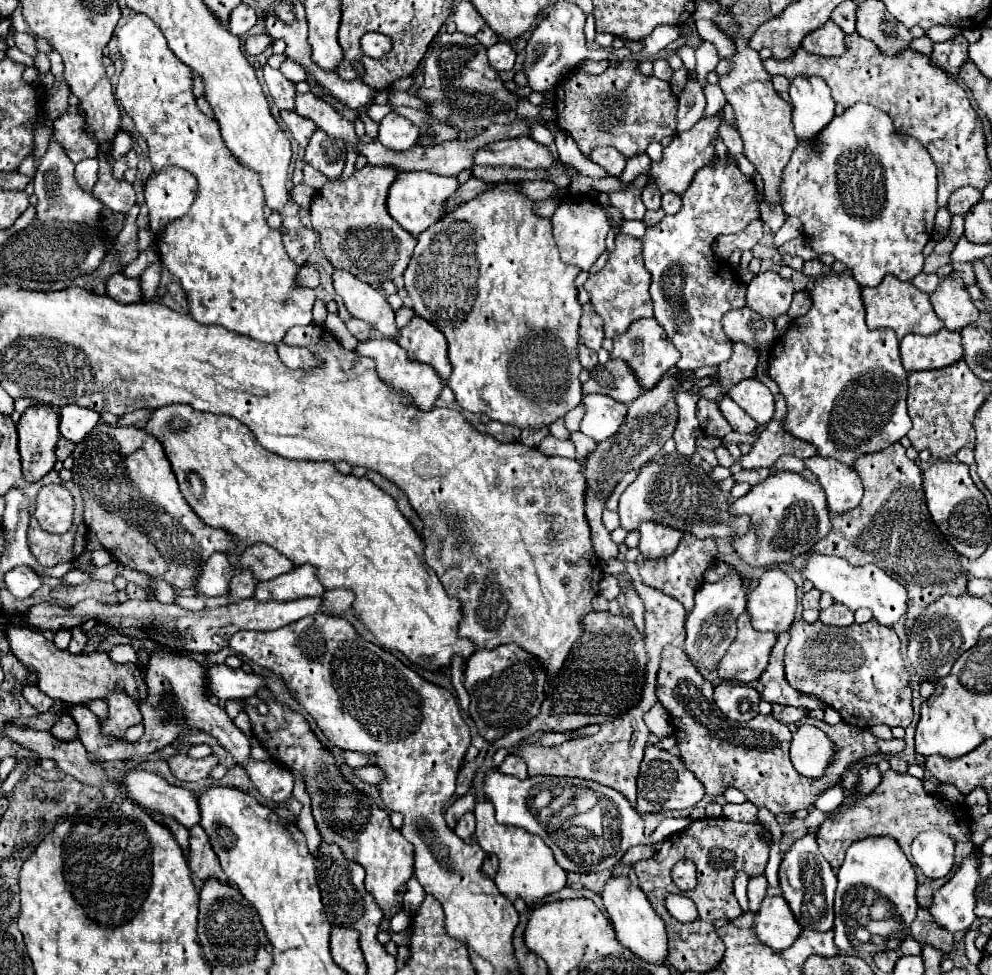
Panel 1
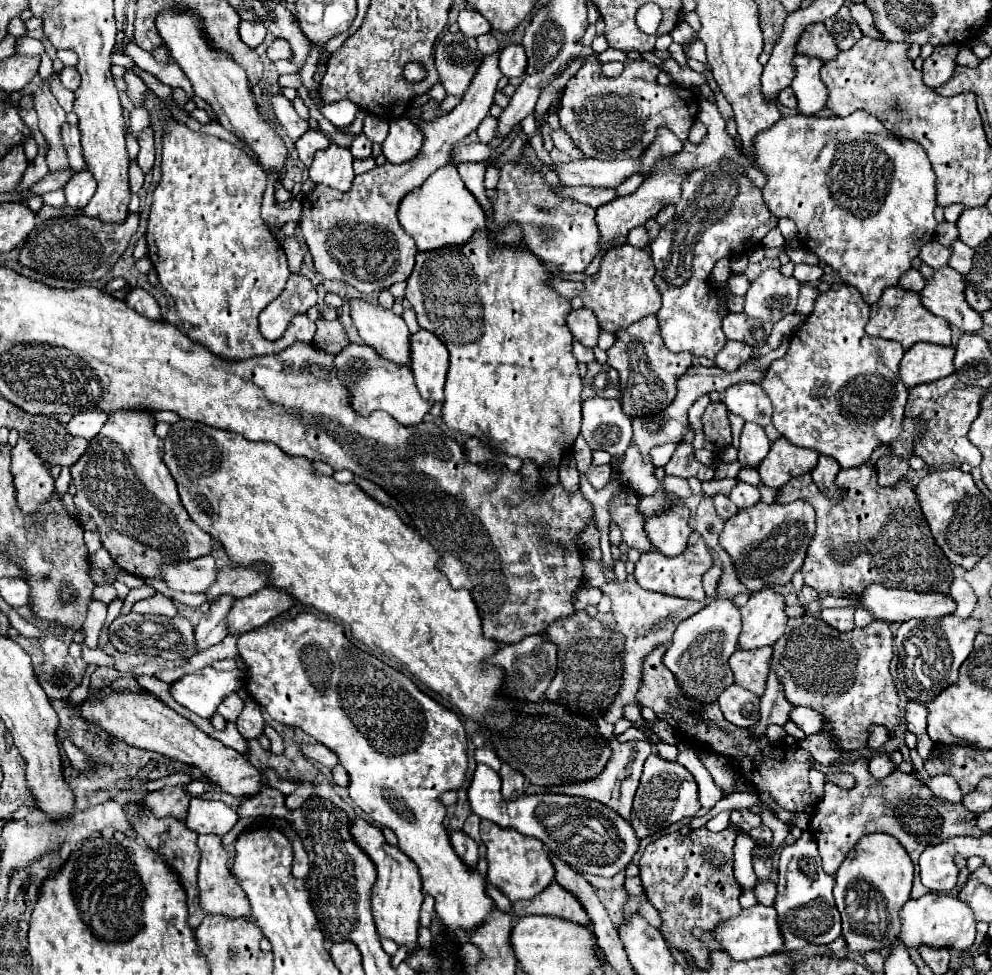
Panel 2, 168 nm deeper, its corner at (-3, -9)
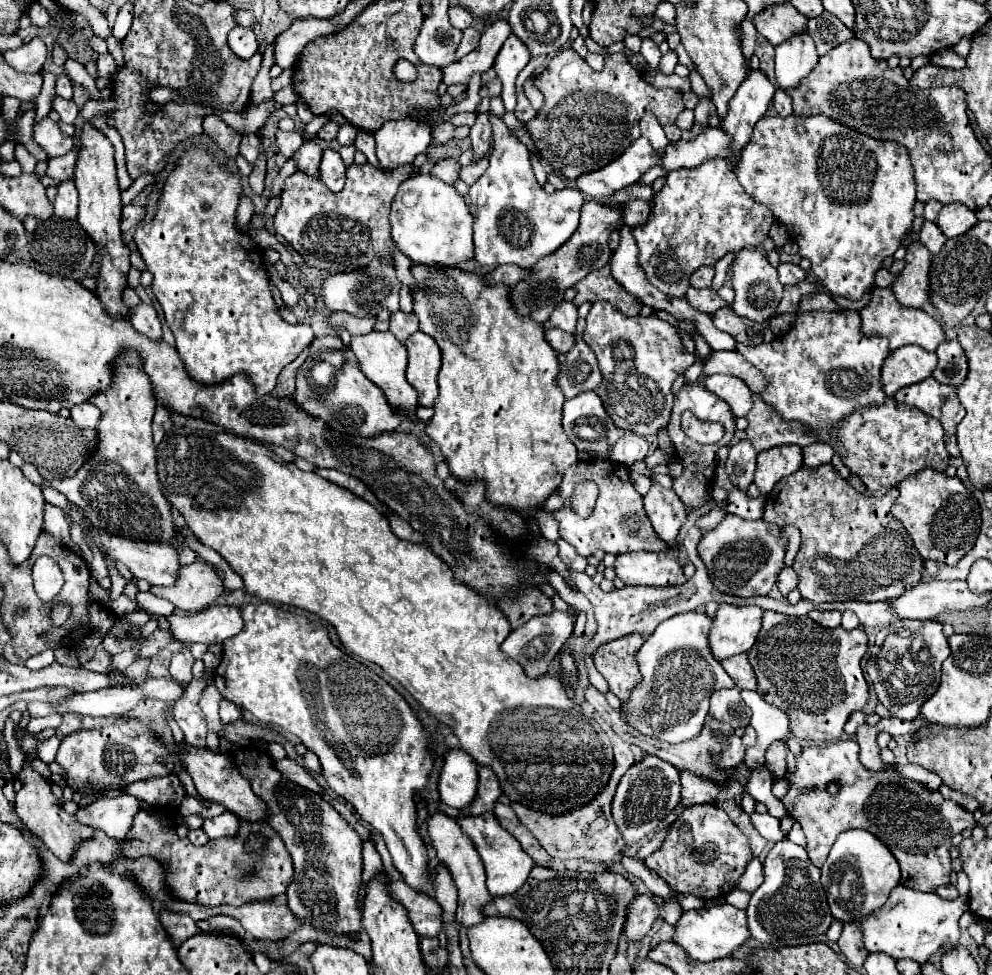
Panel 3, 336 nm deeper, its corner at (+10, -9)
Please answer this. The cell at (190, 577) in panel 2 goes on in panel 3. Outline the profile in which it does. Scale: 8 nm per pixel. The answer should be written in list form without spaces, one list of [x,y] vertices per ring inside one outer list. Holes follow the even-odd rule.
[[[102,535],[102,543],[112,557],[122,561],[136,579],[146,579],[150,585],[168,587],[178,581],[180,551],[162,543],[138,543],[114,535]]]

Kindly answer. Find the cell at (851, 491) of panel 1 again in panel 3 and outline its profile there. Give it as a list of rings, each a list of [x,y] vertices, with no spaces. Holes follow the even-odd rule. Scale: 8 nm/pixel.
[[[812,443],[812,445],[804,447],[802,451],[804,451],[804,465],[808,469],[816,469],[824,463],[830,463],[834,457],[832,447],[826,447],[824,443]]]

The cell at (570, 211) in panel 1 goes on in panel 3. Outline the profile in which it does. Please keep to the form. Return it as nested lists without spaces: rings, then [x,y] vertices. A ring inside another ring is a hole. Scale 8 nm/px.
[[[492,115],[490,121],[494,131],[490,167],[464,197],[474,217],[474,257],[480,265],[514,263],[534,267],[542,257],[558,251],[558,247],[574,235],[584,197],[578,189],[570,187],[548,195],[534,177],[528,147],[512,135],[502,119]]]

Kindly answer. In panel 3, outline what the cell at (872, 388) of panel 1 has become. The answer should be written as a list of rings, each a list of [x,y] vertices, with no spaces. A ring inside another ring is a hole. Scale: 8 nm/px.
[[[852,309],[832,311],[832,313],[808,311],[808,313],[802,313],[802,315],[796,315],[794,327],[788,333],[776,337],[774,341],[762,343],[762,345],[756,345],[756,347],[738,343],[736,349],[748,361],[752,361],[754,367],[760,369],[760,373],[768,381],[766,389],[760,395],[762,401],[766,405],[770,405],[770,409],[774,413],[778,413],[780,419],[784,419],[784,421],[798,419],[806,427],[806,433],[814,435],[818,443],[836,445],[838,439],[832,437],[832,431],[842,419],[852,415],[856,409],[870,407],[870,405],[882,405],[882,403],[888,401],[888,395],[884,393],[882,381],[880,381],[882,363],[890,353],[888,341],[882,339],[882,337],[862,335],[858,311],[852,311]]]

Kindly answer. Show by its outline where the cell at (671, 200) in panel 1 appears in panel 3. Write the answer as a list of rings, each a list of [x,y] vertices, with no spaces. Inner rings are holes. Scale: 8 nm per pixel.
[[[630,199],[624,205],[624,223],[630,227],[640,227],[650,217],[650,203],[642,199]]]

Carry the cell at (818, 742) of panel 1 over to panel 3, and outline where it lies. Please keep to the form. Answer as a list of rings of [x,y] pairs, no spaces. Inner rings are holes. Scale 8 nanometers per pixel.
[[[854,739],[828,743],[822,747],[806,747],[796,761],[796,775],[786,773],[790,791],[782,803],[802,825],[808,841],[806,851],[816,867],[822,867],[832,843],[842,831],[866,829],[876,835],[898,859],[902,869],[900,885],[918,891],[934,891],[948,883],[948,875],[952,871],[952,837],[976,825],[972,813],[952,801],[946,801],[938,791],[930,791],[922,783],[900,777],[892,769],[864,769],[858,761],[858,743]],[[830,781],[838,781],[842,785],[838,795],[826,793],[826,785]]]

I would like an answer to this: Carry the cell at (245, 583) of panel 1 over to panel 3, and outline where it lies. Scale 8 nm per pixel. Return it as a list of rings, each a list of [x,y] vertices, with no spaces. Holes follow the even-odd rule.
[[[182,643],[182,649],[172,655],[170,675],[182,683],[190,683],[192,681],[192,665],[194,665],[194,657],[190,653],[190,643]]]

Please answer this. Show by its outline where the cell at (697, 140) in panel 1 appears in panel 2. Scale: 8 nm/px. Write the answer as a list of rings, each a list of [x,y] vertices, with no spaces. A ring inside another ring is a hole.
[[[667,165],[661,169],[661,171],[655,171],[653,175],[649,175],[645,179],[645,183],[631,195],[625,195],[625,197],[617,197],[601,207],[595,209],[595,221],[599,223],[599,233],[603,237],[603,249],[605,245],[611,245],[611,247],[621,247],[627,243],[627,235],[631,229],[639,227],[639,225],[645,225],[647,219],[655,217],[659,213],[659,209],[663,209],[665,205],[675,205],[679,201],[679,195],[681,195],[681,181],[687,177],[687,173],[679,175],[675,173],[673,169],[669,169]]]

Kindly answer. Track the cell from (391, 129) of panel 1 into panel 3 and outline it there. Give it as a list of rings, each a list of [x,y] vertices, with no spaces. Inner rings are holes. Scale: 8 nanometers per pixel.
[[[412,119],[386,121],[378,131],[376,139],[376,157],[384,169],[396,169],[404,163],[412,163],[416,155],[424,153],[430,145],[432,129],[420,125]]]

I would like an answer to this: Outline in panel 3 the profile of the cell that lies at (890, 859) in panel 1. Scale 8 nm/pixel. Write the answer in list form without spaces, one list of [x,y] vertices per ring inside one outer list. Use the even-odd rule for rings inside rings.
[[[850,829],[838,835],[826,863],[822,865],[822,887],[828,895],[832,917],[834,921],[840,923],[852,921],[852,911],[854,911],[856,913],[854,921],[860,925],[864,917],[868,917],[872,911],[880,909],[888,901],[888,895],[898,885],[898,881],[900,881],[898,861],[882,841],[878,841],[870,831],[864,829]],[[852,897],[862,897],[858,909],[852,907],[850,901]]]

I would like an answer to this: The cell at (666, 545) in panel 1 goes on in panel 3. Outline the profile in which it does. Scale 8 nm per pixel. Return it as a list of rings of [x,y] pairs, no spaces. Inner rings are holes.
[[[652,477],[652,487],[644,495],[644,509],[646,509],[646,515],[648,515],[656,535],[664,543],[672,545],[688,515],[686,507],[680,503],[678,495],[670,489],[660,487],[656,477]]]

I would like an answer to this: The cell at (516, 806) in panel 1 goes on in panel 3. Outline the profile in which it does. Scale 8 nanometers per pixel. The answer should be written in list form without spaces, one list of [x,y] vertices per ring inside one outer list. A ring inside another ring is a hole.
[[[450,749],[444,755],[444,767],[438,783],[440,799],[456,809],[466,809],[478,791],[478,765],[462,749]]]

